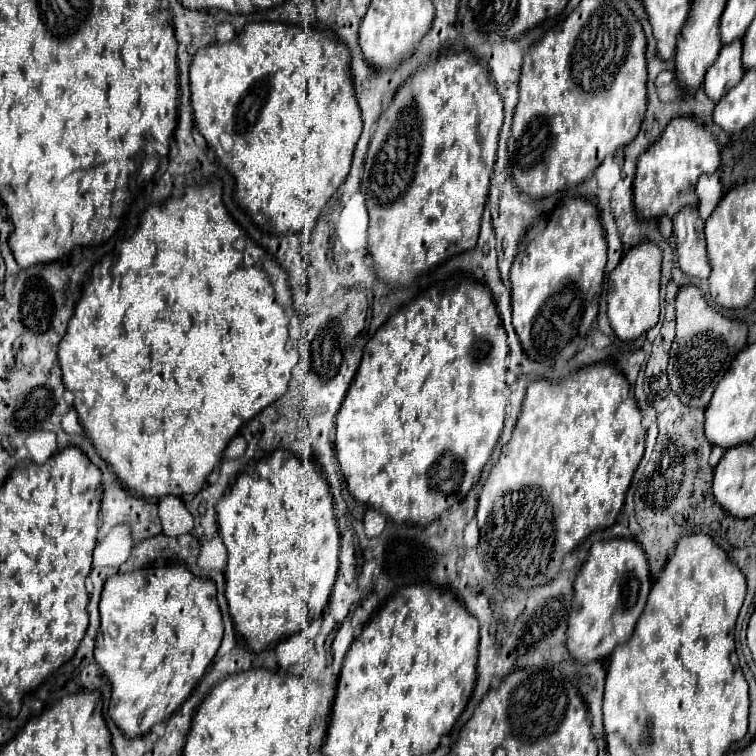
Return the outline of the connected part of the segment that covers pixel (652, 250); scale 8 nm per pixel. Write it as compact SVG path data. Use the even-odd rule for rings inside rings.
M642 242L634 248L630 248L622 262L616 266L616 270L610 274L610 286L608 286L608 320L614 330L614 336L622 342L632 342L646 334L652 326L656 326L660 316L660 298L658 298L658 286L660 286L660 262L662 252L652 242Z

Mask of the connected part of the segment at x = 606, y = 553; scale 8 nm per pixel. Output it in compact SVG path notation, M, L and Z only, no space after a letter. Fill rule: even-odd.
M632 538L594 542L588 560L574 580L574 598L568 612L566 648L576 662L608 658L618 644L626 644L646 606L652 580L646 554Z

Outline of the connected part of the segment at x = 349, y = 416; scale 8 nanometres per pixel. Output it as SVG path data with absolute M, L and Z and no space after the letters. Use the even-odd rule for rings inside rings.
M454 276L446 280L440 286L430 288L426 294L418 296L404 308L400 308L378 332L370 338L370 342L364 348L362 364L358 368L358 374L354 376L354 382L350 384L350 390L342 402L342 408L336 416L336 438L334 438L334 448L336 448L336 458L340 462L340 470L344 474L344 480L348 484L348 492L364 506L382 512L386 518L394 522L410 522L420 528L426 528L430 522L440 518L444 510L448 510L452 504L460 502L468 490L480 480L480 474L484 466L490 460L490 454L502 434L504 426L504 416L506 416L506 364L508 358L508 342L506 342L506 330L502 326L498 308L492 300L490 290L482 286L480 282L474 282L472 278L466 276Z

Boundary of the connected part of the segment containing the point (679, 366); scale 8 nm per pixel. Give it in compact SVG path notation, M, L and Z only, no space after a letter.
M680 286L676 296L676 338L670 350L668 378L670 390L686 404L694 408L706 408L716 384L728 372L736 354L746 346L748 326L738 320L730 320L712 310L698 286Z

